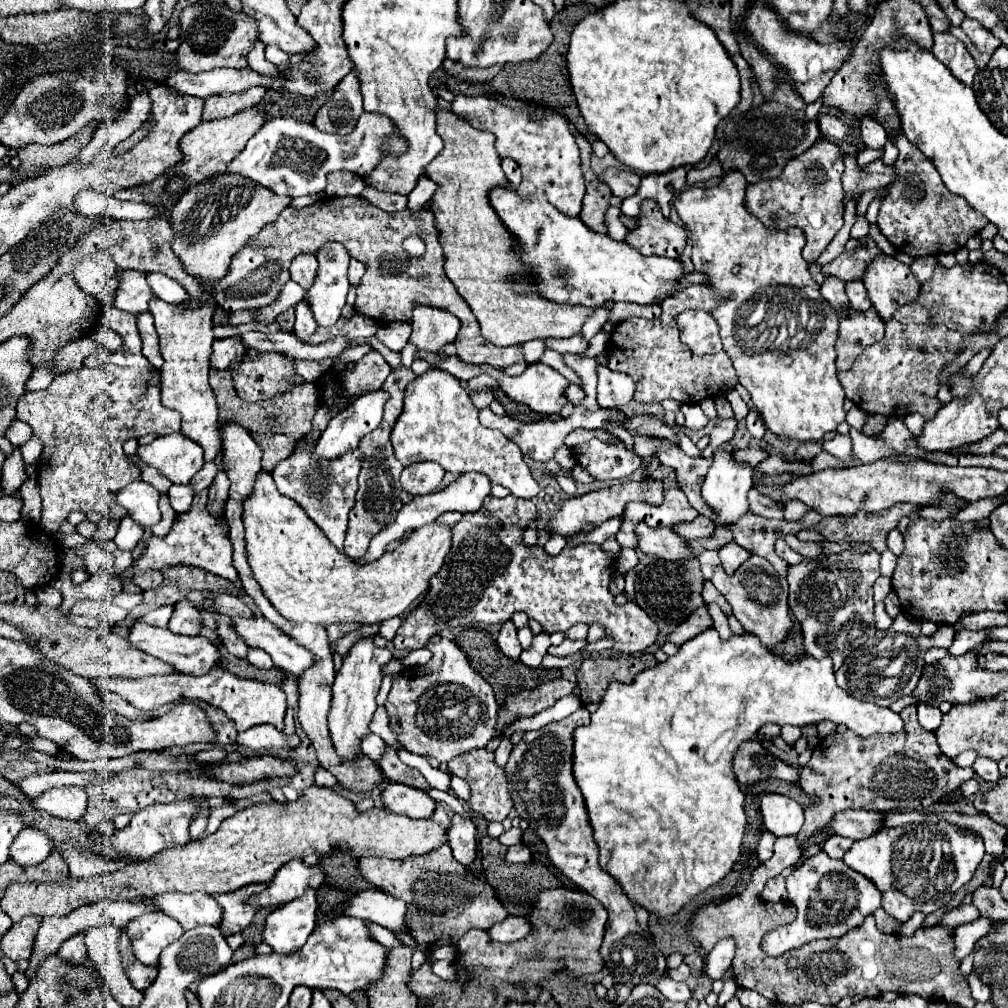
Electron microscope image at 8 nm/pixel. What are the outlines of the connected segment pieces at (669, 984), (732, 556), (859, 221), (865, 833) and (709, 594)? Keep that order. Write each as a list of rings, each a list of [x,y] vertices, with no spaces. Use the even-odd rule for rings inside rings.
[[[664,976],[656,988],[670,1000],[670,1002],[688,1002],[692,998],[692,990],[688,988],[686,982],[676,982],[668,976]]]
[[[734,540],[732,542],[728,542],[728,544],[724,544],[722,548],[720,548],[720,560],[722,560],[722,566],[724,566],[724,570],[728,572],[728,574],[732,574],[742,562],[746,562],[750,558],[750,552],[748,550],[744,550],[744,548],[740,548]]]
[[[856,216],[856,222],[854,222],[854,226],[852,226],[852,236],[854,236],[854,238],[866,236],[866,234],[868,234],[868,226],[870,226],[870,222],[866,220],[866,216]]]
[[[844,810],[832,818],[830,828],[834,834],[848,836],[852,840],[862,840],[878,832],[880,822],[882,822],[882,814],[874,814],[866,810]]]
[[[706,580],[704,582],[704,600],[706,602],[716,602],[726,614],[730,614],[732,612],[732,608],[730,608],[730,604],[724,600],[724,596],[720,596],[720,592],[716,592],[716,588],[714,588],[714,584],[710,582],[710,580]]]

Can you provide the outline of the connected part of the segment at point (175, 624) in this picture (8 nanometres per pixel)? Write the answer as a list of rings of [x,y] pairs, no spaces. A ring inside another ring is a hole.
[[[180,600],[174,604],[174,612],[168,622],[170,632],[184,634],[184,636],[196,636],[200,632],[200,624],[202,624],[202,616],[192,602]]]

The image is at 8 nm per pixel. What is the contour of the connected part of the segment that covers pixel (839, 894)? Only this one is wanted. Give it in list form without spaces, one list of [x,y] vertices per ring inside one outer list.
[[[826,852],[810,856],[802,866],[786,876],[788,898],[798,908],[798,918],[790,926],[782,926],[764,936],[762,948],[768,956],[780,956],[816,938],[838,938],[860,926],[868,914],[880,908],[882,892],[866,876],[848,868],[842,860],[830,858]]]

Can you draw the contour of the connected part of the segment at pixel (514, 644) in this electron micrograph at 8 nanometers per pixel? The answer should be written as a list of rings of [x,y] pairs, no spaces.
[[[508,620],[508,622],[504,622],[502,626],[500,626],[500,632],[498,632],[498,646],[500,646],[500,650],[506,654],[506,656],[510,656],[512,660],[518,660],[518,656],[520,656],[520,652],[522,652],[522,646],[520,646],[520,642],[518,642],[518,636],[516,636],[516,626],[514,626],[514,622],[512,620]]]

